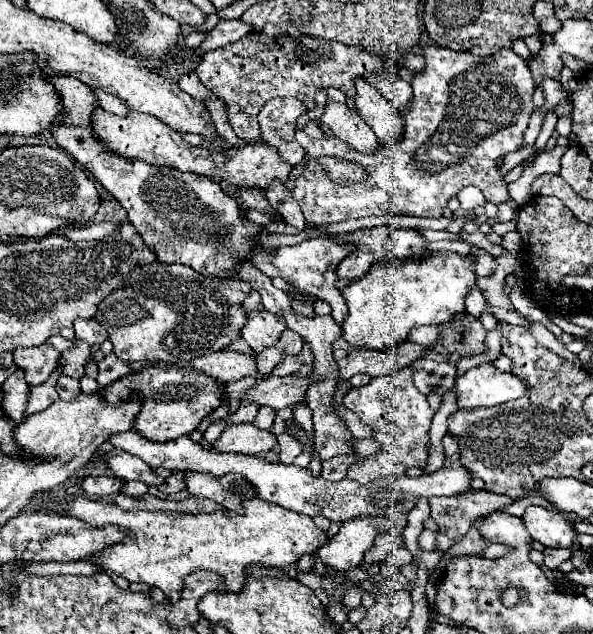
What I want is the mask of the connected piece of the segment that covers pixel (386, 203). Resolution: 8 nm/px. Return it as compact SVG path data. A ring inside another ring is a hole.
M440 45L422 47L422 57L426 59L426 67L416 71L410 79L414 95L408 107L400 109L404 119L404 135L398 145L378 145L376 153L356 153L350 145L344 145L336 135L324 133L320 139L312 139L302 129L296 129L296 141L310 153L310 161L304 173L296 179L296 187L292 191L294 199L302 207L302 213L308 223L330 225L348 219L360 219L368 215L412 215L412 217L442 217L442 209L448 205L450 197L454 197L462 187L474 185L478 187L486 201L500 205L510 199L508 183L498 169L498 159L508 153L522 149L524 131L528 127L530 115L534 111L532 95L534 81L532 73L528 73L528 65L522 57L518 57L512 49L502 49L492 57L478 57L468 51L458 53L444 49ZM320 155L334 155L340 159L348 159L360 163L368 171L368 179L364 183L356 183L356 189L332 189L334 183L326 177L326 173L318 167L316 159Z

